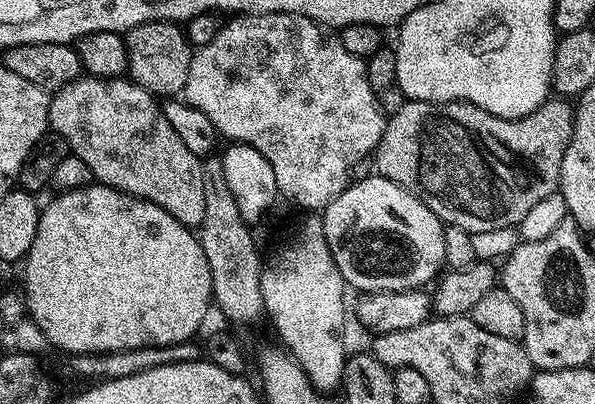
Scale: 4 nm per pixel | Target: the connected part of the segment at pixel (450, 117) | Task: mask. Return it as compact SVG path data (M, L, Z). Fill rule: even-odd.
M548 98L537 110L533 110L533 114L522 116L516 120L506 120L505 118L497 118L493 114L481 110L481 106L473 106L469 102L461 102L460 100L457 102L445 102L444 104L408 100L407 103L401 106L401 110L390 113L387 116L387 125L383 131L383 137L373 153L373 161L375 160L374 171L378 175L389 178L393 182L397 182L401 187L416 193L419 200L425 202L425 206L429 206L429 210L433 210L433 214L437 214L437 218L442 220L444 225L452 228L460 228L461 230L472 233L484 232L485 230L501 230L501 226L513 228L522 225L522 220L542 200L547 200L551 195L553 197L556 195L559 186L562 159L565 158L565 150L571 141L576 119L576 109L571 104L570 106L567 104L570 103L563 98Z

